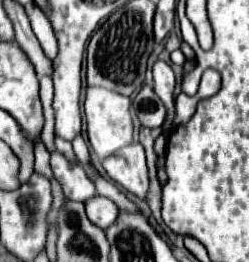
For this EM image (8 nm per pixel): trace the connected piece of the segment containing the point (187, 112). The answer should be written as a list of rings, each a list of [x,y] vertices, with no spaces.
[[[179,93],[179,97],[175,99],[175,121],[173,121],[173,125],[179,127],[179,125],[187,123],[193,117],[195,107],[197,107],[197,97],[189,97],[185,93]]]

